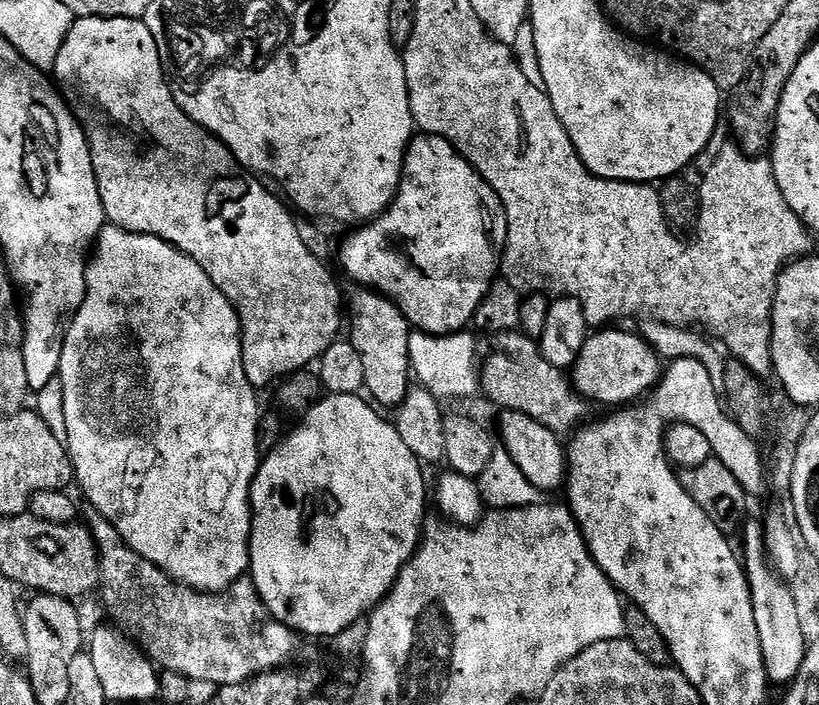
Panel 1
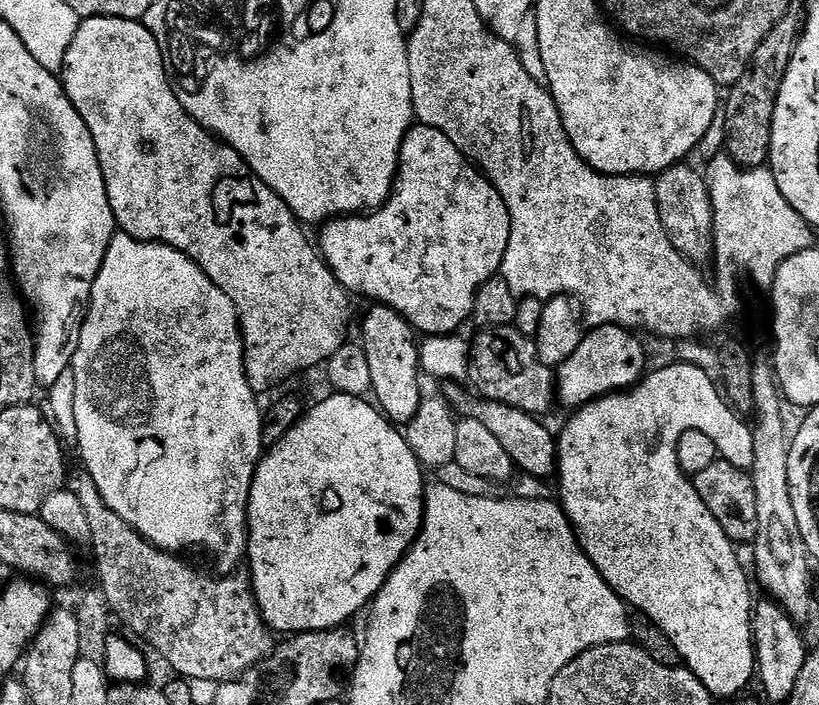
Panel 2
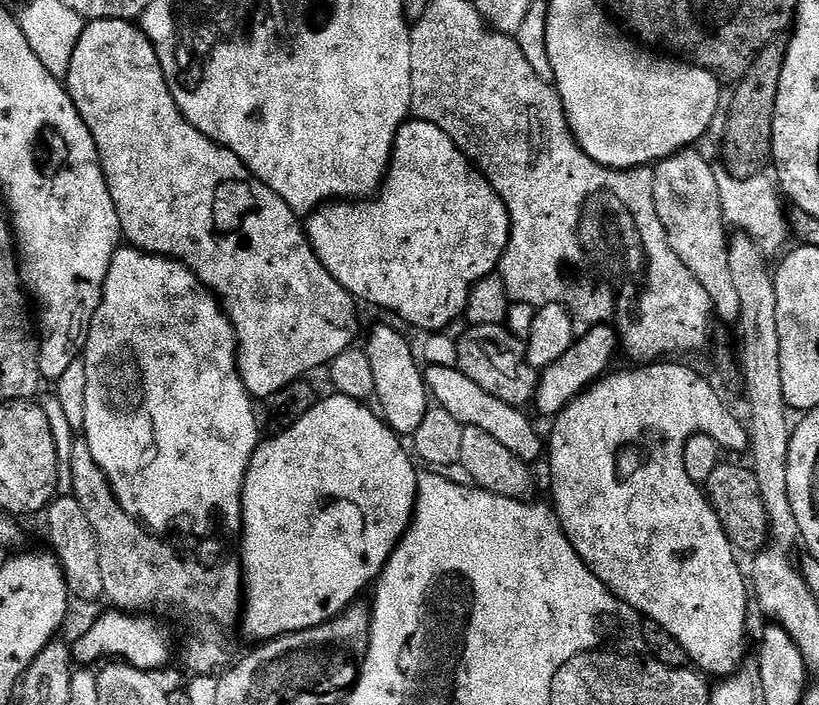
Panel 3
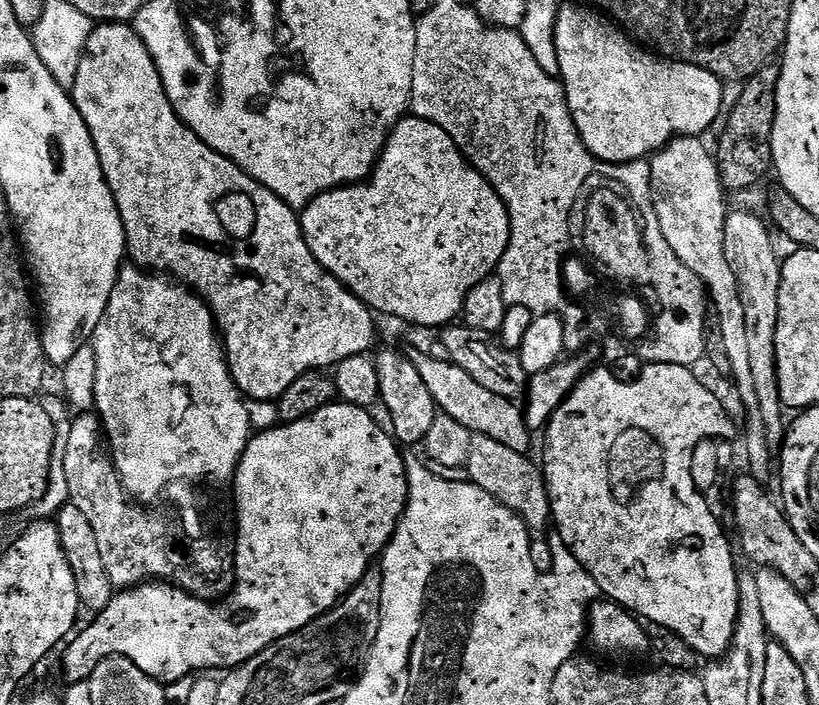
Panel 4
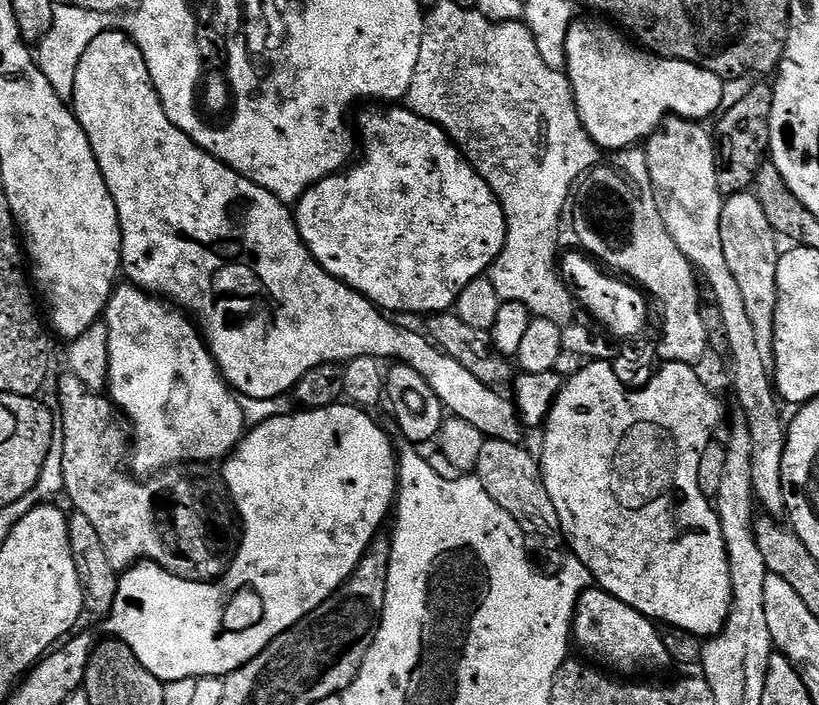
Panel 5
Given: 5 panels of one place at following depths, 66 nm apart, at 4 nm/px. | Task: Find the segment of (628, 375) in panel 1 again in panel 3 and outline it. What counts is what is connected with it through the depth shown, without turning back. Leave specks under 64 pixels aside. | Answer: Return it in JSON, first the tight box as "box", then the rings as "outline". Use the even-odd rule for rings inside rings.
{"box":[534,324,618,418],"outline":[[[600,324],[583,333],[576,343],[570,346],[570,350],[566,350],[566,354],[558,358],[558,362],[546,366],[539,373],[534,408],[542,415],[548,416],[547,418],[554,418],[562,410],[566,410],[566,406],[570,406],[574,398],[578,398],[596,381],[609,375],[613,367],[612,359],[616,356],[616,348],[618,352],[618,333],[610,324]]]}

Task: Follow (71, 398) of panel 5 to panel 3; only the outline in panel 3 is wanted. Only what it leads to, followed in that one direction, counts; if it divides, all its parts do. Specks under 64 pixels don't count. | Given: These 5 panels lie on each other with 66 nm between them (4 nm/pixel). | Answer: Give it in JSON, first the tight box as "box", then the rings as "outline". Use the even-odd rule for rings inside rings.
{"box":[70,438,244,676],"outline":[[[83,438],[77,439],[72,448],[70,467],[71,495],[82,502],[82,510],[86,510],[86,518],[90,518],[98,538],[98,562],[102,565],[104,596],[112,603],[109,605],[133,614],[152,614],[155,608],[160,612],[177,612],[186,623],[196,627],[189,630],[184,649],[178,652],[189,673],[211,676],[227,669],[237,655],[231,628],[241,623],[244,606],[241,571],[236,564],[208,571],[175,557],[164,541],[122,510],[106,474],[94,462],[94,454],[90,454],[90,446]]]}

